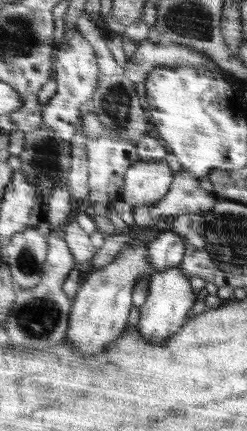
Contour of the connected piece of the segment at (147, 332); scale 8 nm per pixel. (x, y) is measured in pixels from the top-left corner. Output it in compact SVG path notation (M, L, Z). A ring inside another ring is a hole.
M171 266L167 270L151 275L149 293L146 301L139 307L139 322L136 325L142 339L151 344L164 344L184 326L187 312L195 304L197 294L193 294L186 276L183 276L180 266Z

